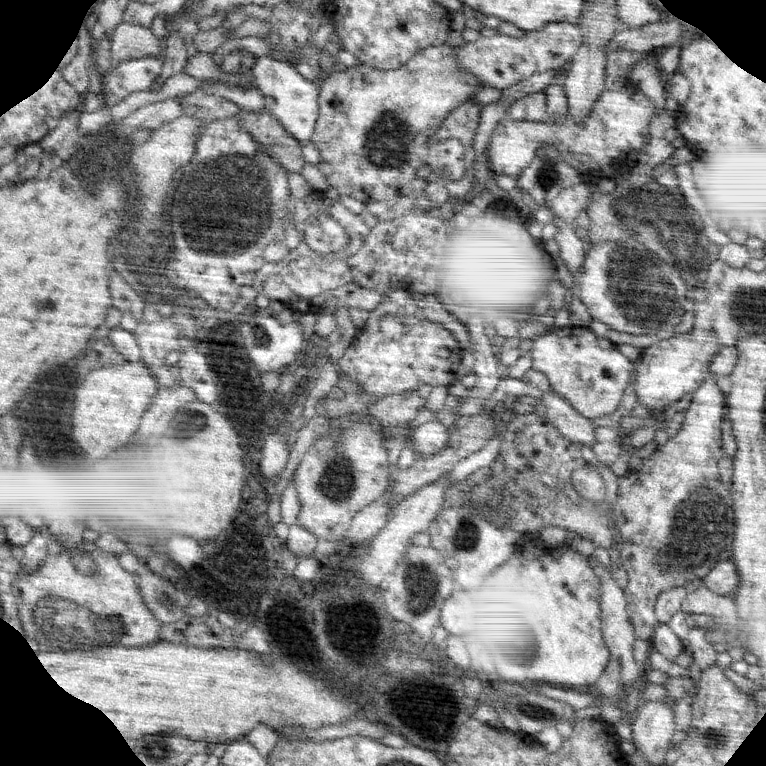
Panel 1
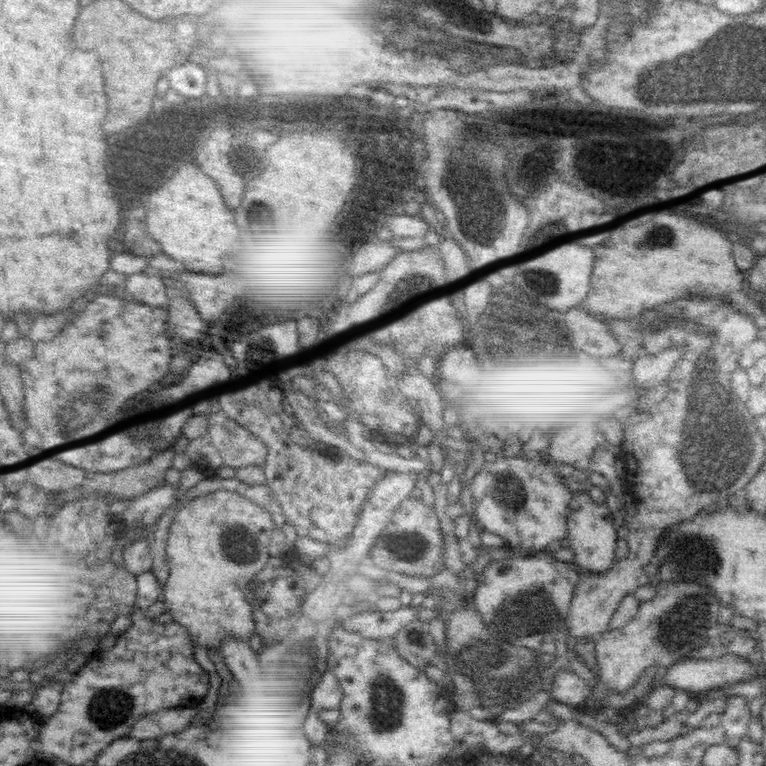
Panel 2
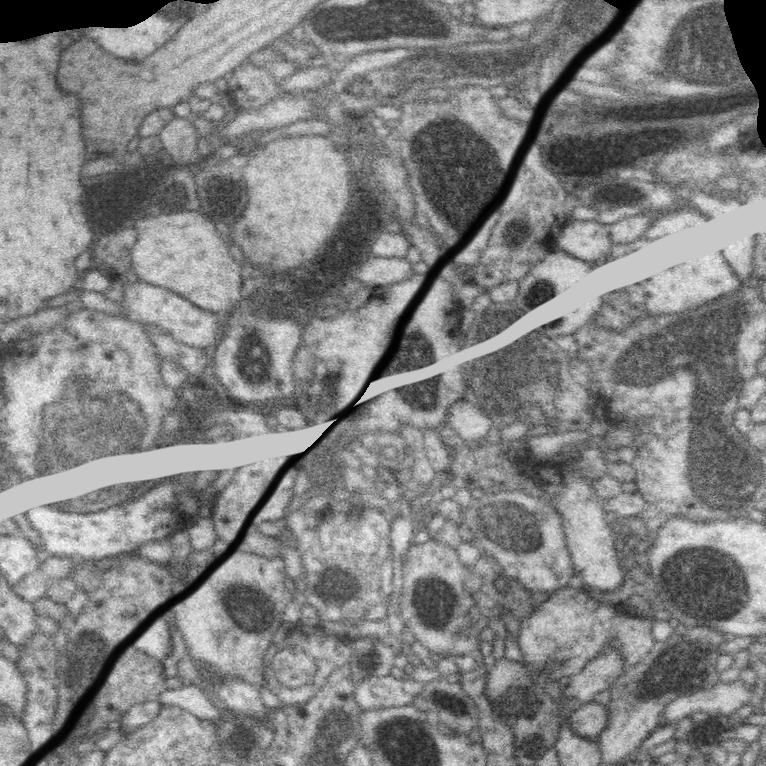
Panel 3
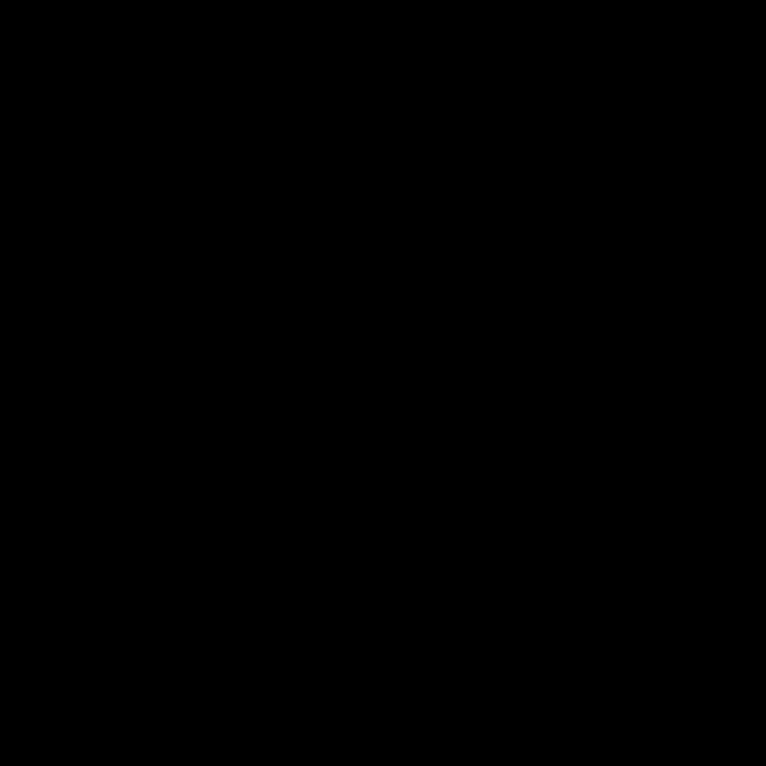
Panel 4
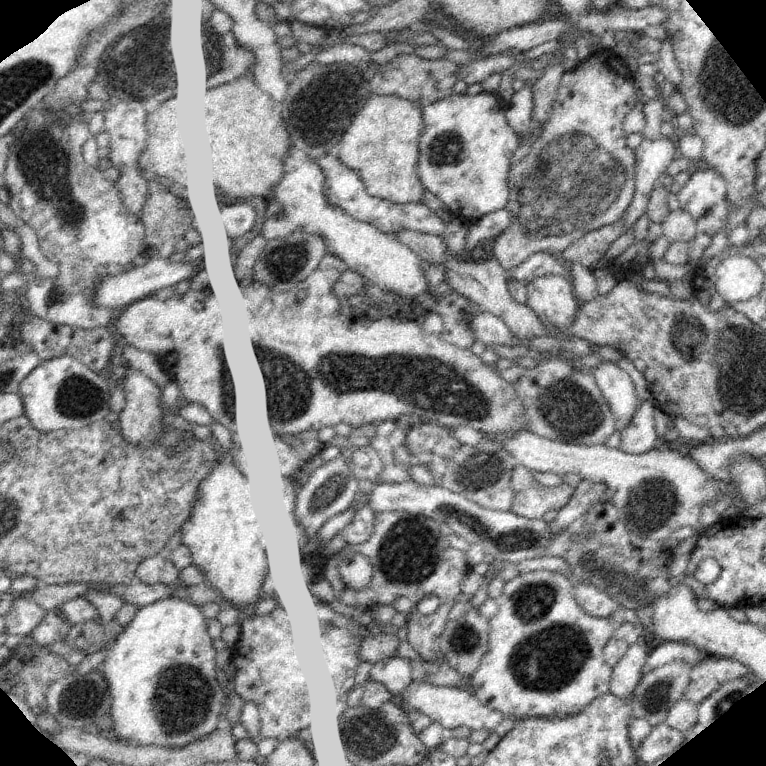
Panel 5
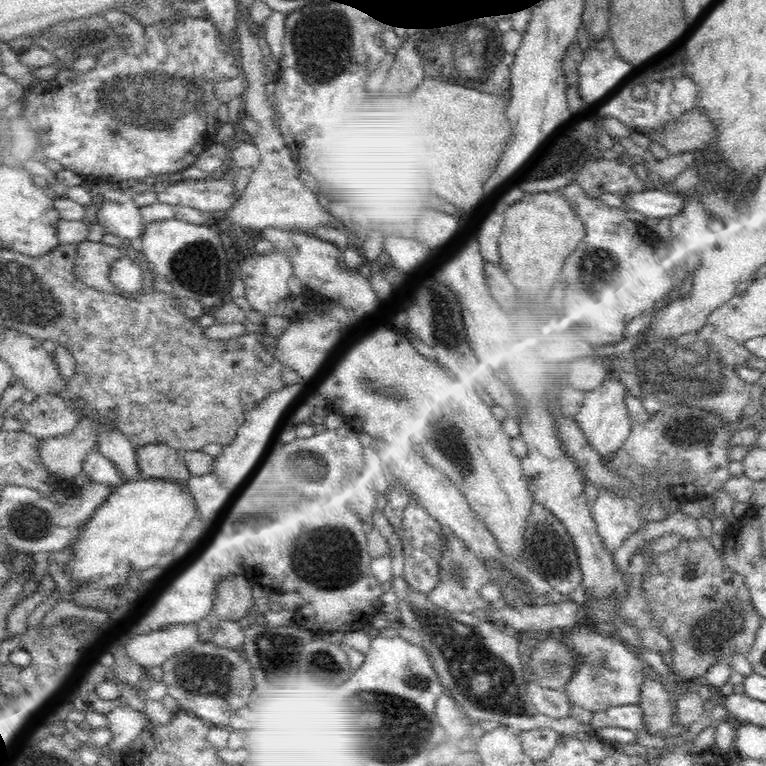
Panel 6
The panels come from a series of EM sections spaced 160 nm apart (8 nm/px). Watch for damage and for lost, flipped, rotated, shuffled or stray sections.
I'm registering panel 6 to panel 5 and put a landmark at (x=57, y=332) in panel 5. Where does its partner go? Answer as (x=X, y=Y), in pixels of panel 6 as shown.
(x=225, y=212)

